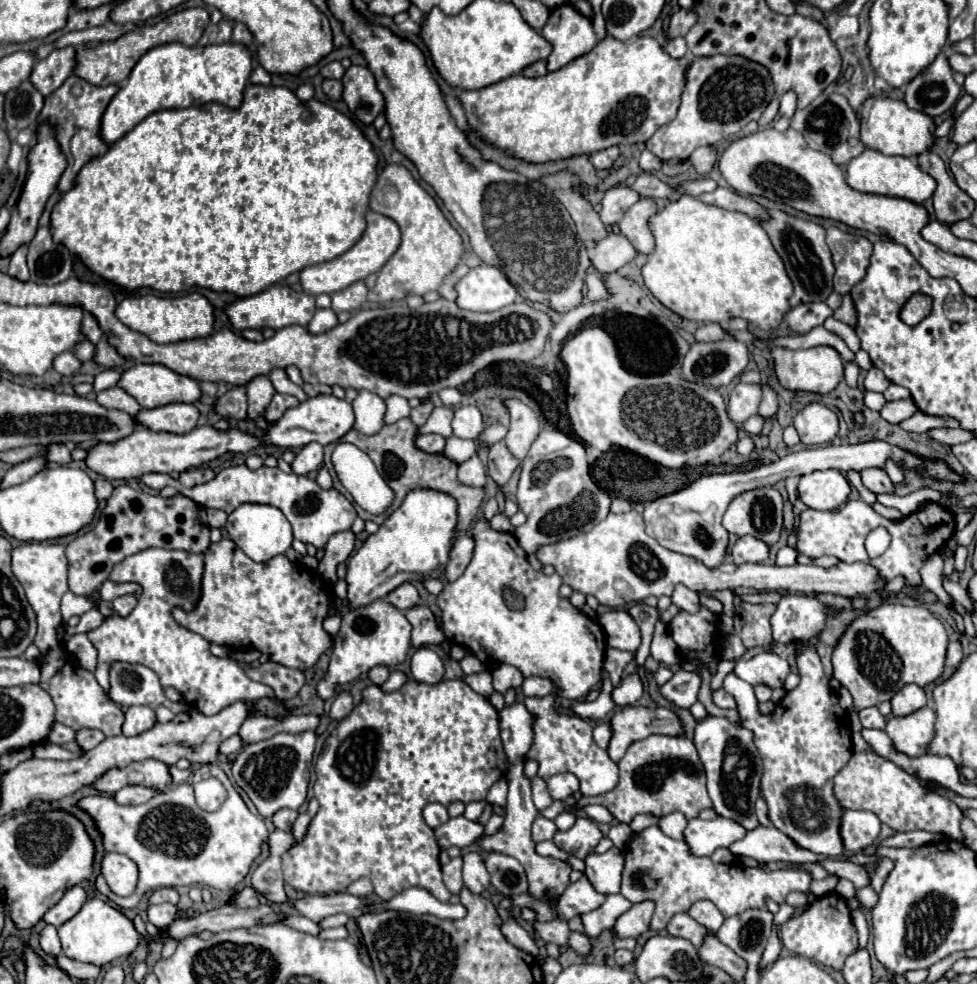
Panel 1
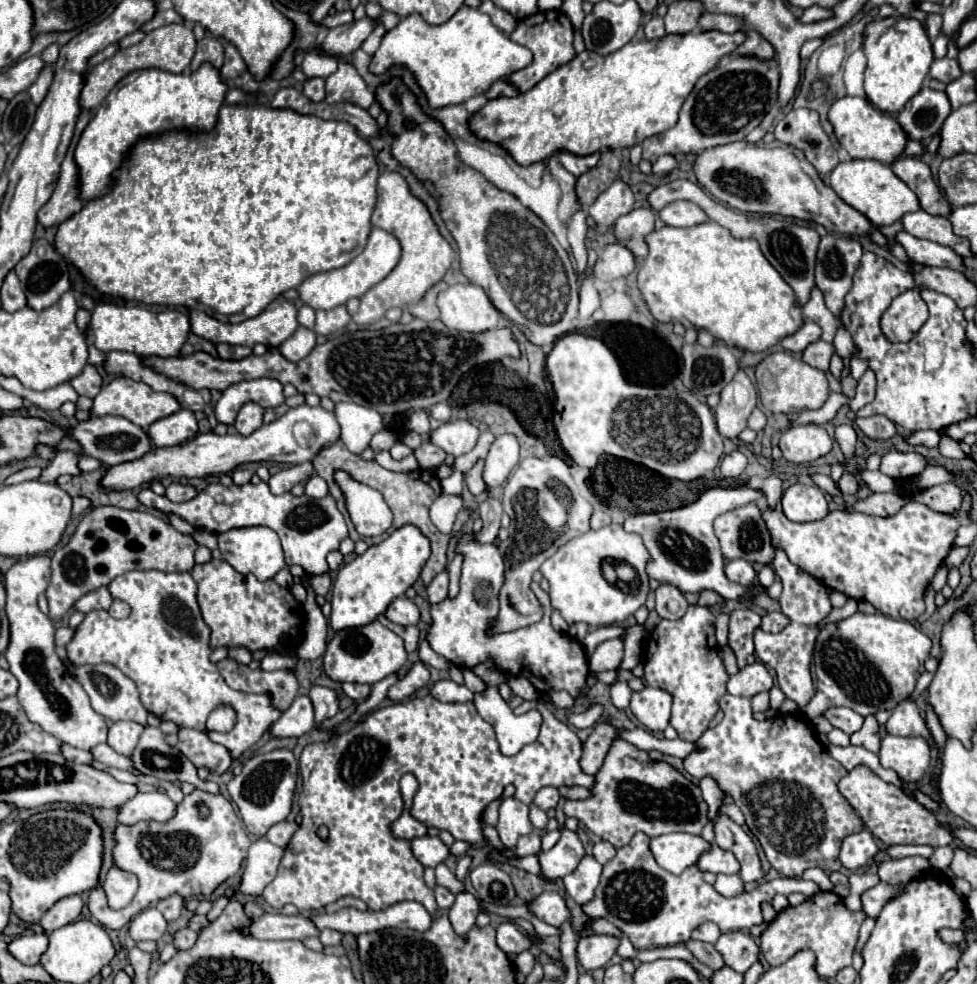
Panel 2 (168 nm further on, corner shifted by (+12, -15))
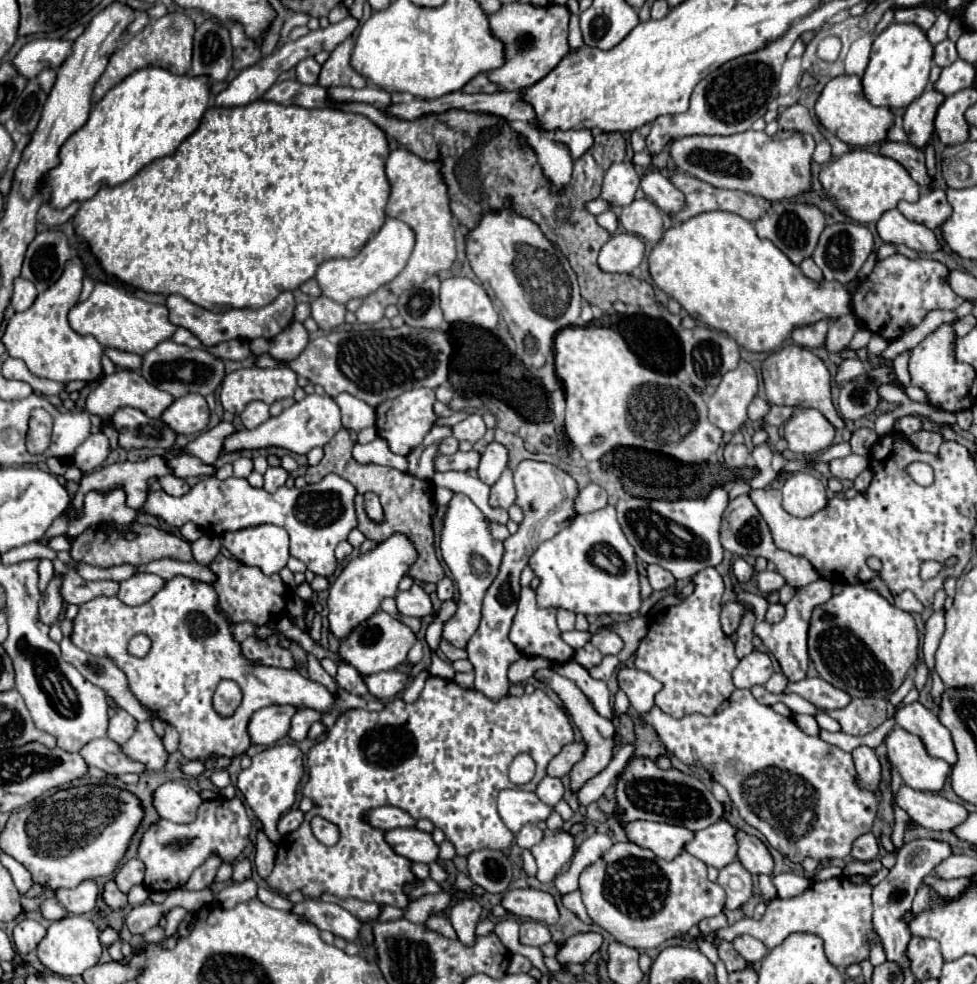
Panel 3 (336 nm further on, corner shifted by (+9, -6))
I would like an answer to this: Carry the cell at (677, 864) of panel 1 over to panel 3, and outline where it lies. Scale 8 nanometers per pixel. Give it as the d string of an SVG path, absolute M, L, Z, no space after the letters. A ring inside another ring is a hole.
M631 841L613 843L603 859L597 859L593 865L589 865L579 877L579 889L587 907L587 915L593 919L593 923L609 931L619 943L635 949L661 947L665 941L685 935L701 919L719 915L725 905L725 891L721 885L709 881L707 865L703 861L689 853L679 855L675 861L665 861L659 859L653 851L647 851Z

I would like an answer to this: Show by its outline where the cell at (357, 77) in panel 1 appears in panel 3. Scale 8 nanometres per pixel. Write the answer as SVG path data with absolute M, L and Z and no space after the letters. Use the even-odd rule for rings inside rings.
M345 39L325 61L321 75L319 75L319 85L321 87L355 87L363 89L367 87L367 79L359 75L351 67L351 53L353 53L353 39Z

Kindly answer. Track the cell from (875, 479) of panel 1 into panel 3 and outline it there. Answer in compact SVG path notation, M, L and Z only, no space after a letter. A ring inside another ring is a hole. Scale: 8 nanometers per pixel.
M849 455L845 459L833 459L829 463L829 469L831 473L837 477L837 479L849 479L853 481L861 471L865 471L869 467L869 459L867 457L859 457L859 455Z

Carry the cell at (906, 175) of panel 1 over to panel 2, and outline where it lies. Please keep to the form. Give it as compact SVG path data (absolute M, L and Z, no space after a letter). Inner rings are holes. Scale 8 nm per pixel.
M850 160L838 164L830 174L830 188L852 208L862 212L874 226L888 226L900 220L906 212L920 210L918 196L890 170L890 166L878 160Z

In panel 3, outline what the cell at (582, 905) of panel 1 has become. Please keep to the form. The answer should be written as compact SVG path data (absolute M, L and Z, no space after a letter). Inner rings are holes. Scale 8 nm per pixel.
M513 889L503 897L501 905L519 917L541 923L557 923L559 919L559 909L553 895L541 889Z

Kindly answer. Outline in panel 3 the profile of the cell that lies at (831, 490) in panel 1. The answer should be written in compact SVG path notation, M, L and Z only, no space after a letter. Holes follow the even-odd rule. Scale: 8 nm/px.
M809 471L787 477L783 485L783 509L795 517L809 517L827 505L825 485Z

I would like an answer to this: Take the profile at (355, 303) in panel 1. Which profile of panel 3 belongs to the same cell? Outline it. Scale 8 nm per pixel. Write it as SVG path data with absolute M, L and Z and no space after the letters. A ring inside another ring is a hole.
M323 295L311 303L311 317L325 331L339 327L345 321L345 313L347 313L347 309L343 303L335 303Z

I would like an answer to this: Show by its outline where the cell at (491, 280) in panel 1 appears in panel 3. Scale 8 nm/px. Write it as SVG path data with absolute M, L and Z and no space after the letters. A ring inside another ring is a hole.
M467 277L441 281L441 309L447 323L471 323L493 329L499 319L485 289Z

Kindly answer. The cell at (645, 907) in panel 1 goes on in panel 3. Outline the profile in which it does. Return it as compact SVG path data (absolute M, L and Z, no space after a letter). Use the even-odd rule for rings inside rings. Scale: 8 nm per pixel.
M577 933L569 937L557 951L559 963L587 963L589 957L603 945L601 933Z

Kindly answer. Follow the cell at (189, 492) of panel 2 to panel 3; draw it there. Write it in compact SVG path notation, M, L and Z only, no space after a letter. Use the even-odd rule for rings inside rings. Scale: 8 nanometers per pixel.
M165 475L165 477L159 479L159 483L161 483L161 487L163 487L165 493L175 495L175 497L181 497L181 495L185 495L191 489L185 479L179 479L175 475Z

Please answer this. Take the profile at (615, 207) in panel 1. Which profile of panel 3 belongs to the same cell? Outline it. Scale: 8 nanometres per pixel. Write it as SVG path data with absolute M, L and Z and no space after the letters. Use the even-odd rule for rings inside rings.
M613 163L603 179L601 199L607 201L611 207L625 207L635 199L639 189L639 175L633 163Z

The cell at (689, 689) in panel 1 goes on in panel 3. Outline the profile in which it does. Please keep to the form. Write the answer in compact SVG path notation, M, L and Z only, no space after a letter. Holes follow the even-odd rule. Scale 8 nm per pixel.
M621 669L619 671L619 689L623 689L633 705L633 709L643 715L655 707L655 695L663 689L663 685L639 669Z

